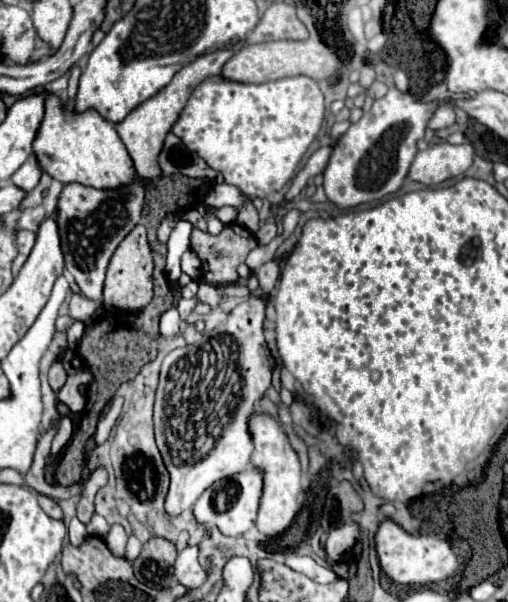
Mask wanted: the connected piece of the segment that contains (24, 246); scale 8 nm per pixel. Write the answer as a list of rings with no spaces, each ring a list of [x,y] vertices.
[[[17,231],[17,249],[19,249],[19,253],[25,259],[31,253],[33,245],[35,245],[35,233],[31,233],[31,231]]]

